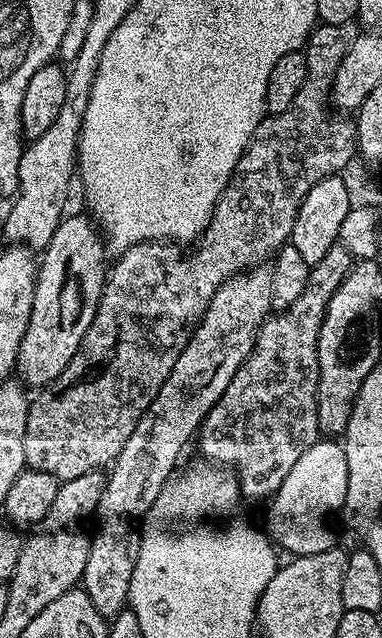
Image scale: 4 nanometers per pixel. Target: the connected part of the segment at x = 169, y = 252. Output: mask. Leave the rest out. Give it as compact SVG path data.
M350 21L346 24L330 24L329 26L320 24L313 29L302 50L306 56L306 81L304 81L302 88L298 91L298 96L294 96L294 101L290 104L290 108L286 108L286 112L268 114L258 124L258 128L254 128L254 136L248 141L247 148L242 152L238 164L232 170L232 175L226 184L226 188L220 194L220 199L216 201L216 207L212 213L210 224L204 229L203 234L197 237L191 248L185 248L183 245L173 244L167 240L140 242L138 245L123 251L117 257L120 259L113 266L111 263L110 273L107 275L104 291L100 297L100 307L96 309L94 320L82 340L78 352L74 352L70 364L66 364L63 372L52 383L43 387L37 393L40 394L37 398L33 397L29 401L28 415L26 416L26 436L24 437L24 465L27 469L46 472L50 476L54 476L57 482L61 483L74 480L78 476L95 474L111 467L118 456L118 452L122 452L122 447L125 446L126 440L130 440L130 432L134 432L134 427L138 425L138 420L142 420L146 408L150 408L154 396L158 396L166 376L170 376L170 372L174 368L182 348L188 342L190 328L195 327L198 319L206 312L206 308L219 286L230 276L239 274L241 270L250 270L254 266L261 265L265 260L271 259L273 254L291 239L294 220L298 216L298 208L302 208L302 200L306 200L306 192L310 192L310 188L314 188L314 184L318 184L318 180L330 178L344 172L340 170L346 169L351 164L352 157L354 159L357 157L358 143L356 140L355 121L347 113L334 112L333 107L330 105L334 76L342 64L342 56L346 56L346 52L350 52L350 44L354 44L358 33L356 25L355 21Z

